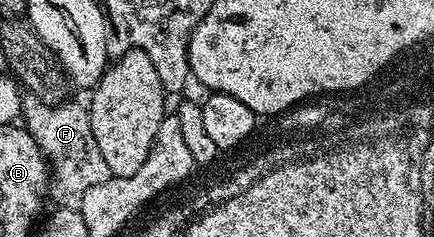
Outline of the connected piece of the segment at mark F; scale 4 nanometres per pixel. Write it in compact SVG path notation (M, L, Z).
M31 96L25 97L22 102L23 125L30 128L38 148L48 160L51 201L53 198L57 207L66 209L77 209L82 196L86 196L94 184L102 184L110 177L106 160L102 152L98 152L98 140L94 140L87 109L79 110L72 105L48 106Z

